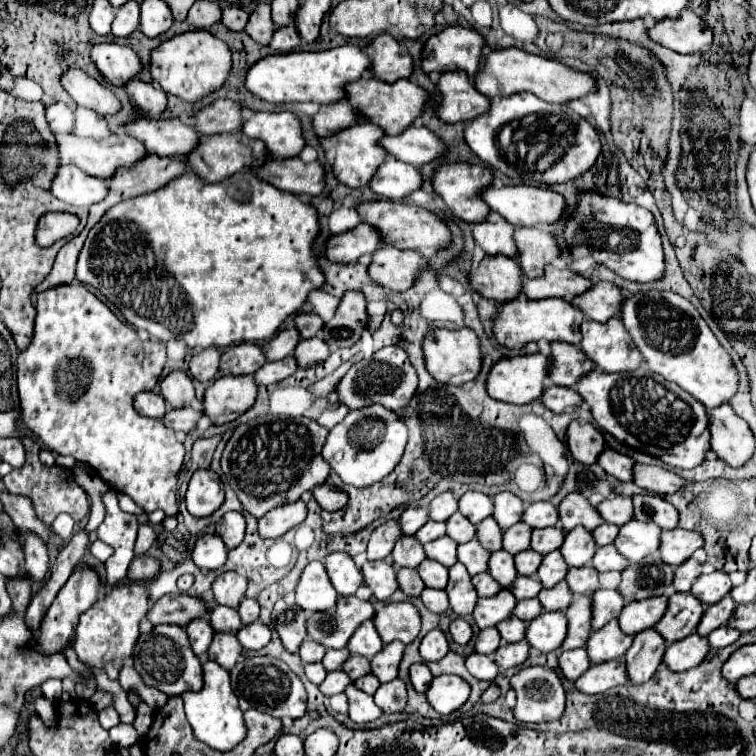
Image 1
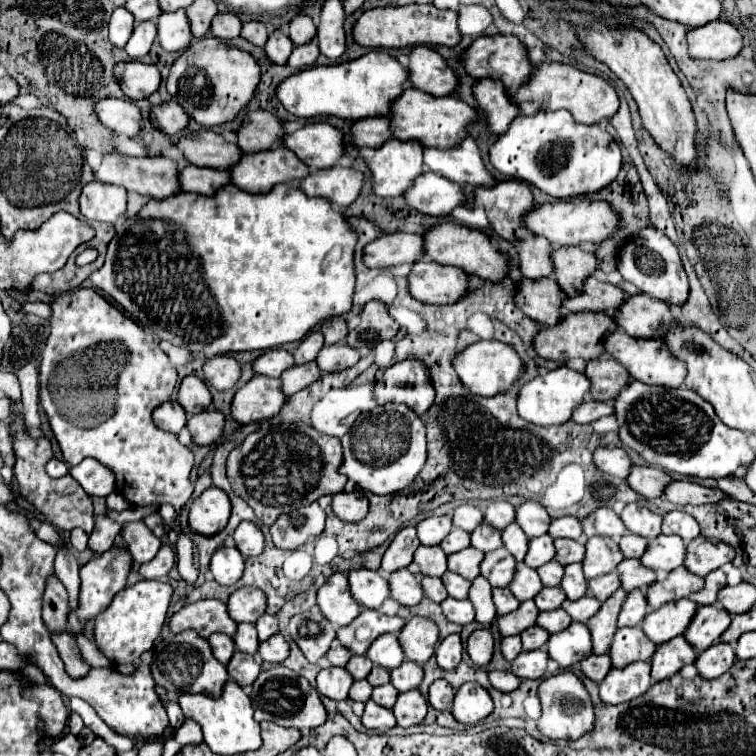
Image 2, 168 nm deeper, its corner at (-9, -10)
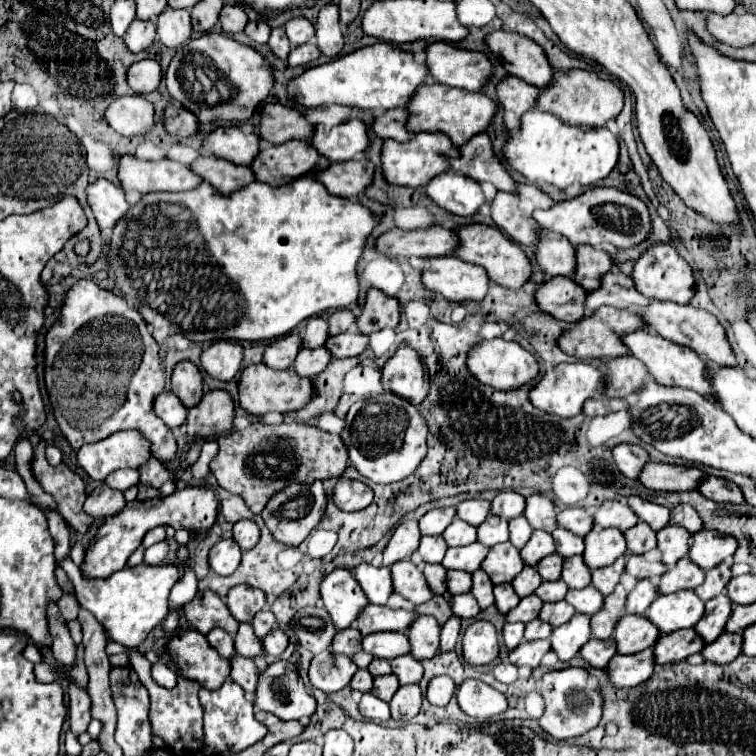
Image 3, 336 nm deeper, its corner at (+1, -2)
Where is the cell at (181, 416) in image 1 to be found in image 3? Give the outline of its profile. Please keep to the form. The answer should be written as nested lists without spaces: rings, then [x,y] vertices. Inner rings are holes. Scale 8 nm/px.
[[[208,391],[202,401],[188,409],[186,429],[190,437],[218,437],[232,429],[234,403],[226,391]]]

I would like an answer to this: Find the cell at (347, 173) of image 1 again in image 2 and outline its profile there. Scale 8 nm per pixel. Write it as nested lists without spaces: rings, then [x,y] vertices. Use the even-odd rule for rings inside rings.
[[[390,139],[366,159],[372,171],[372,189],[378,197],[400,197],[424,173],[422,145],[418,141]]]

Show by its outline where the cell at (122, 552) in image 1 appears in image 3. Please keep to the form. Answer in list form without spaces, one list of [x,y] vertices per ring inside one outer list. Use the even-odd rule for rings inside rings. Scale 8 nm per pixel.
[[[154,527],[154,529],[150,529],[150,531],[144,535],[142,545],[144,545],[144,547],[150,547],[150,545],[154,545],[154,543],[158,543],[158,541],[164,541],[164,539],[166,539],[164,529],[162,529],[162,527]]]

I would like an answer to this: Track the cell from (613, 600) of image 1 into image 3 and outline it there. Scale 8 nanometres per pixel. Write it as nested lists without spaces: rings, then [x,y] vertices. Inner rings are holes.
[[[648,579],[638,581],[636,587],[626,597],[624,611],[626,613],[638,613],[638,615],[642,615],[650,607],[650,603],[654,601],[654,597],[656,597],[656,585],[652,585]]]

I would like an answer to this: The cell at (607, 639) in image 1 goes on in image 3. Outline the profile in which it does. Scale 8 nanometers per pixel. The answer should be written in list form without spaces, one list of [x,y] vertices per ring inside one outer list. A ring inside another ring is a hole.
[[[624,615],[614,629],[616,649],[622,655],[638,653],[648,647],[654,647],[656,639],[660,637],[660,631],[648,623],[648,619],[642,615]]]

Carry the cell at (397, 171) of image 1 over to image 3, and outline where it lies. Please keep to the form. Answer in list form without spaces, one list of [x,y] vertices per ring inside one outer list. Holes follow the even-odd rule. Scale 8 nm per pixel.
[[[440,173],[424,185],[426,197],[452,215],[468,217],[486,201],[480,185],[460,173]]]

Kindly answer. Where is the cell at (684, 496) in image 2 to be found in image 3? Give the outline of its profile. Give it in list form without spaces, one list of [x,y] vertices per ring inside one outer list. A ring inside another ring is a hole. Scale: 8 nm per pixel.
[[[704,477],[696,491],[700,495],[704,495],[706,499],[712,499],[716,503],[720,501],[726,501],[726,503],[742,503],[744,497],[740,495],[740,489],[732,483],[732,481],[726,481],[726,479],[718,479],[718,477]]]

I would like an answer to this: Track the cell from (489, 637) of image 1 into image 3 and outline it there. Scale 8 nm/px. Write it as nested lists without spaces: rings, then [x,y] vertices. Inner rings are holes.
[[[506,623],[506,625],[504,625],[502,637],[504,637],[504,643],[506,643],[506,647],[508,647],[510,651],[520,645],[522,633],[524,633],[524,623]]]

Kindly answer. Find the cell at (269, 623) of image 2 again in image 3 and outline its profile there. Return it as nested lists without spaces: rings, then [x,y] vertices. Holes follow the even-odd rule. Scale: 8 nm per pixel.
[[[264,607],[264,611],[258,611],[256,617],[252,619],[252,627],[258,639],[264,639],[264,635],[268,635],[268,631],[272,631],[276,627],[274,621],[274,613],[270,611],[270,607]]]

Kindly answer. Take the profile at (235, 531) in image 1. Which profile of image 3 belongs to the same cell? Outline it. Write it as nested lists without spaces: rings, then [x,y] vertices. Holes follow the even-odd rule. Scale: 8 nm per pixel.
[[[240,519],[234,523],[234,541],[242,551],[252,549],[258,543],[258,525],[252,519]]]

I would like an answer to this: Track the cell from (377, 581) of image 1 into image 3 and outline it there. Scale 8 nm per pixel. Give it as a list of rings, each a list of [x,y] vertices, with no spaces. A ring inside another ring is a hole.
[[[398,561],[392,565],[392,583],[394,591],[412,601],[414,605],[420,605],[432,597],[432,591],[418,567],[412,561]]]

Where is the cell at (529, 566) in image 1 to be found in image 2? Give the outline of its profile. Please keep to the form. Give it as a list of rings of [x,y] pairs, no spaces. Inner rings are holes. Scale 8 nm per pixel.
[[[550,561],[542,567],[538,567],[536,571],[538,571],[538,575],[540,575],[540,579],[546,587],[556,587],[562,581],[562,575],[564,575],[564,567],[556,561]]]

